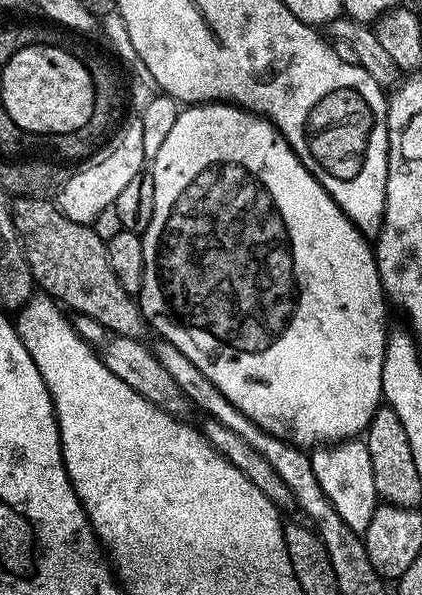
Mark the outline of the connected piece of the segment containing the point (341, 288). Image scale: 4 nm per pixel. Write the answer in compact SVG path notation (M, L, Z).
M204 102L180 109L173 129L169 136L165 136L165 144L157 148L157 156L150 163L149 171L153 176L154 207L149 226L141 235L145 276L137 295L146 325L150 329L152 326L162 341L185 352L185 356L189 356L189 360L193 360L193 364L197 364L197 368L221 388L225 400L245 412L245 416L252 418L265 432L285 442L294 442L300 448L315 448L362 435L383 402L381 372L389 333L389 302L383 293L372 243L347 219L345 212L341 212L333 196L321 188L305 164L301 164L283 133L262 114L253 114L242 106Z

